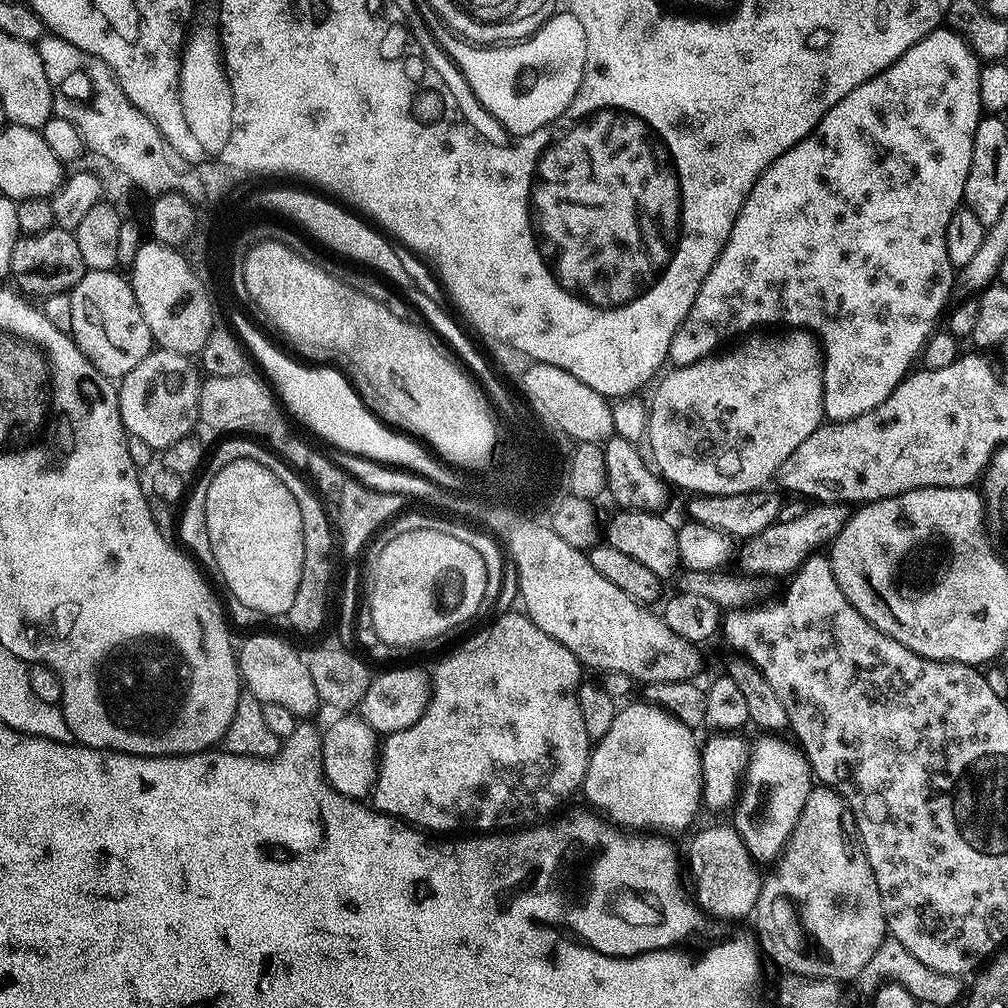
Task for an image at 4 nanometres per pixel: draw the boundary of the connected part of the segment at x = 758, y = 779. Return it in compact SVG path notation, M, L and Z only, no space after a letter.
M764 734L761 736L764 737L762 737L761 740L753 746L753 748L751 745L750 751L746 756L746 763L742 771L742 787L738 792L738 808L740 804L741 810L744 811L748 816L754 815L755 812L760 815L760 821L757 822L756 828L743 829L743 837L748 842L754 842L754 840L757 840L757 842L760 843L762 847L764 847L765 854L768 855L769 858L772 858L777 855L778 850L783 849L784 844L788 841L788 835L792 833L792 831L794 830L794 826L798 822L798 818L802 814L802 806L806 802L806 798L808 797L808 795L810 794L810 790L814 786L814 773L812 770L812 765L808 761L808 757L804 754L803 751L801 751L799 747L797 747L795 743L792 743L793 745L787 744L787 742L784 741L782 737L780 737L780 734Z

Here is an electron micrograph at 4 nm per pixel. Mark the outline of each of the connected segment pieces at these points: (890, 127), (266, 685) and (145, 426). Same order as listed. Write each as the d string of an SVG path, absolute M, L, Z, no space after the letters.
M947 26L935 28L928 36L923 36L918 42L914 42L914 46L907 48L889 68L882 70L874 78L862 82L862 86L850 90L850 94L846 94L846 98L842 98L842 102L838 102L838 106L831 108L830 111L820 119L818 126L814 126L812 133L806 138L802 138L802 142L798 142L790 150L786 150L786 154L782 154L782 158L778 158L773 162L773 164L760 175L758 182L754 182L750 194L742 202L742 210L730 230L730 238L726 242L726 246L718 254L718 258L714 262L710 274L706 274L706 278L702 282L702 286L698 290L698 294L694 298L694 302L682 322L682 326L678 326L674 338L670 338L668 360L678 368L690 366L698 360L703 360L706 356L713 355L713 353L723 345L720 344L723 340L728 340L731 336L736 335L736 337L739 337L749 330L759 329L756 328L759 324L772 324L777 318L781 317L786 323L790 324L788 326L805 326L807 329L818 332L819 337L822 339L822 355L824 358L824 415L829 421L839 422L841 420L853 420L878 407L879 404L900 385L900 381L908 375L910 369L915 365L912 363L914 363L915 360L917 363L918 357L923 351L925 341L928 340L928 337L932 334L936 326L934 324L940 314L940 310L947 304L948 295L953 295L954 292L954 269L950 262L950 254L946 254L946 226L950 222L950 214L954 214L956 209L961 207L964 199L964 187L966 186L966 174L970 174L970 154L974 150L974 130L978 130L978 122L982 115L980 95L978 94L978 78L980 77L981 67L981 61L977 60L976 55L970 50L968 43L966 43L958 33L953 32L952 29Z
M252 634L252 637L244 645L239 645L238 648L238 663L240 665L240 678L243 687L247 691L253 692L261 704L274 702L278 706L290 710L290 714L294 714L297 718L312 718L312 715L319 708L322 708L322 701L318 690L314 690L314 678L310 678L310 670L305 657L303 655L299 656L286 641L279 640L276 636L256 635L260 634Z
M154 350L130 374L126 374L123 380L119 381L118 391L120 393L120 417L124 423L124 430L128 436L142 438L146 446L154 450L169 448L178 438L187 435L192 427L197 427L200 419L200 384L201 377L196 377L197 369L192 369L193 361L189 357L177 352L166 352Z

